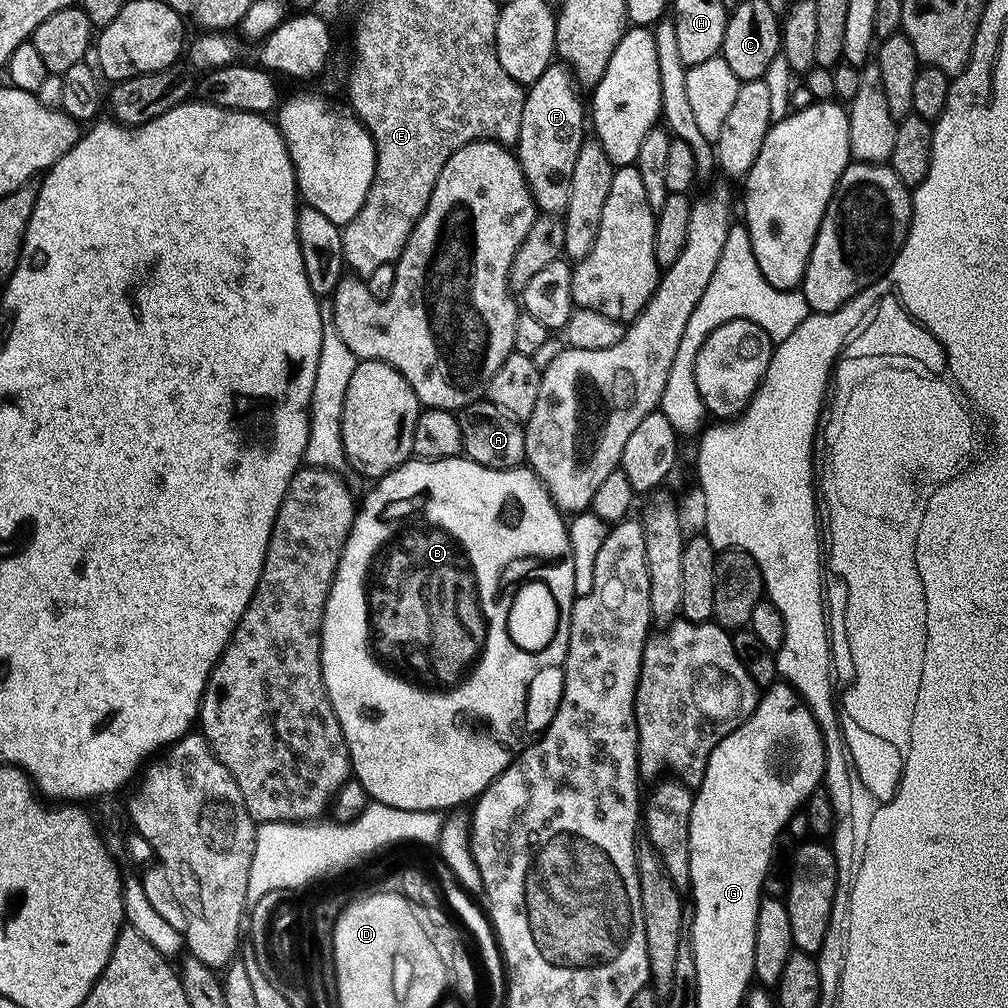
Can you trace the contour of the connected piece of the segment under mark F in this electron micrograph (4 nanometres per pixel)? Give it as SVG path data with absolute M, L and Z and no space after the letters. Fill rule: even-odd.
M553 62L548 65L546 70L542 70L542 78L538 78L533 84L527 85L524 93L524 105L522 106L522 130L518 134L518 138L515 142L514 152L520 161L520 169L523 170L525 176L528 177L528 186L532 189L532 196L536 199L537 205L545 213L548 214L560 214L568 206L568 199L570 198L570 174L574 174L574 158L578 154L578 150L584 145L586 139L586 104L580 101L577 85L574 83L574 77L572 75L571 68L563 62Z

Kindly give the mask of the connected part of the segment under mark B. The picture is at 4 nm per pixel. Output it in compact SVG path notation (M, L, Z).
M463 455L451 456L445 460L421 460L410 458L405 464L400 464L390 474L381 476L379 480L371 485L368 497L362 500L359 505L356 517L352 523L350 534L346 538L346 546L342 546L342 554L338 562L338 570L332 579L332 585L326 598L324 607L324 617L320 627L320 661L322 662L322 678L328 691L330 702L334 706L334 714L342 726L344 741L348 743L348 756L352 759L352 770L355 779L362 782L362 786L367 790L369 797L377 804L394 806L402 810L418 810L419 812L440 812L444 808L456 810L459 804L475 801L477 796L484 793L496 779L501 776L508 765L516 759L521 751L520 735L524 732L524 715L528 712L528 691L532 688L532 683L539 678L540 672L547 668L559 669L563 665L568 653L568 643L570 642L570 626L572 625L572 604L576 600L574 590L574 558L572 557L572 547L568 537L568 524L556 503L550 498L544 483L536 477L536 473L527 466L519 468L487 468L478 462L469 460Z

